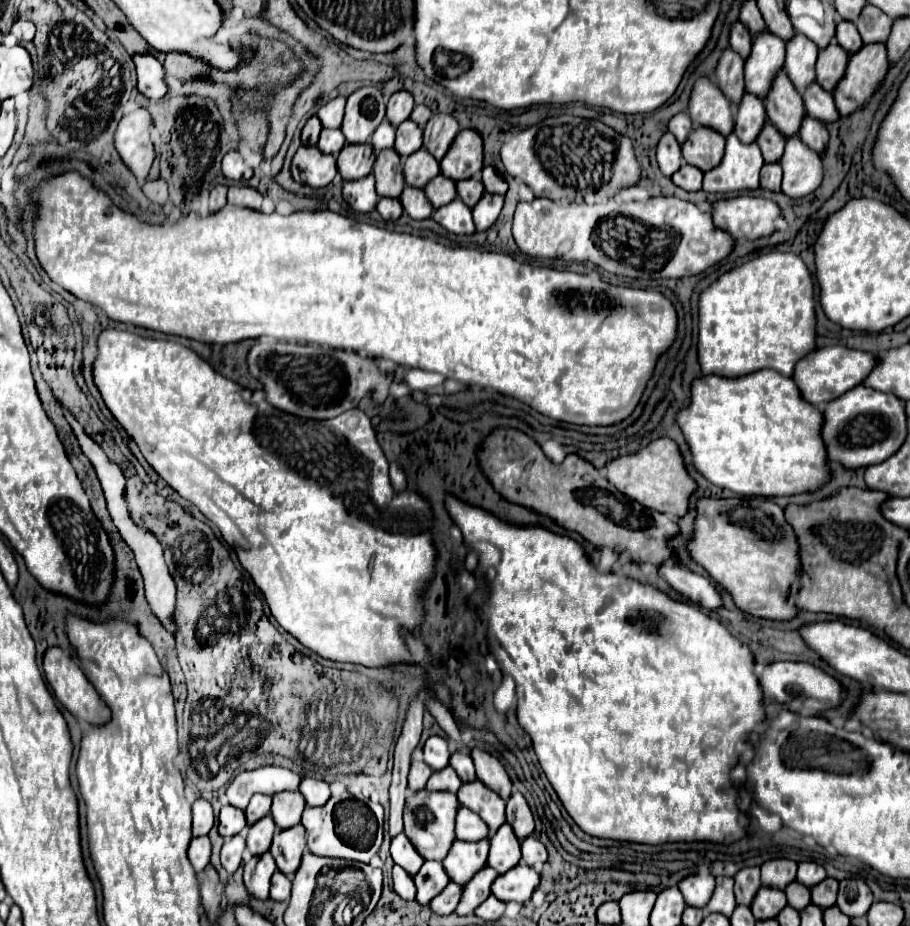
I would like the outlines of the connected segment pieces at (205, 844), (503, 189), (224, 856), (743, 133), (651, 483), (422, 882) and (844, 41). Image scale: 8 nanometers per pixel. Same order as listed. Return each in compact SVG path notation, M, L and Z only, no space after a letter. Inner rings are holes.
M193 837L191 845L189 845L189 861L199 875L207 869L207 863L211 863L211 841L209 841L209 837Z
M491 165L483 169L483 185L489 193L499 193L499 195L507 193L507 181Z
M241 831L239 835L227 839L223 849L221 849L221 865L229 875L233 875L237 871L237 867L241 865L241 855L245 849L245 837L247 837L247 831Z
M745 93L735 119L735 135L739 137L739 141L753 143L759 137L759 131L763 129L765 121L767 121L767 113L763 101L755 95Z
M657 439L649 443L645 449L641 449L635 455L629 457L619 457L611 463L607 463L607 479L623 493L629 495L631 499L639 501L641 505L665 513L669 517L683 517L689 511L689 497L697 489L695 479L689 475L683 455L679 451L679 445L669 439Z
M425 861L421 871L413 879L415 879L415 885L417 885L417 901L421 905L427 905L451 881L449 875L445 873L443 863L437 863L437 861Z
M843 21L837 25L837 35L835 35L837 43L849 53L853 55L855 51L859 51L859 47L863 47L863 41L861 41L861 35L857 31L857 27L851 23L851 21Z

